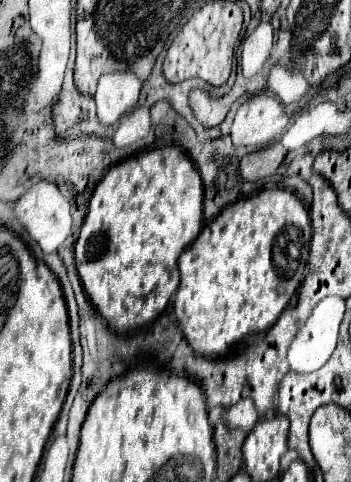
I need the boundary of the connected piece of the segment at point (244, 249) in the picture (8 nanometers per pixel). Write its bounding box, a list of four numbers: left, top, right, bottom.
[173,186,311,358]

